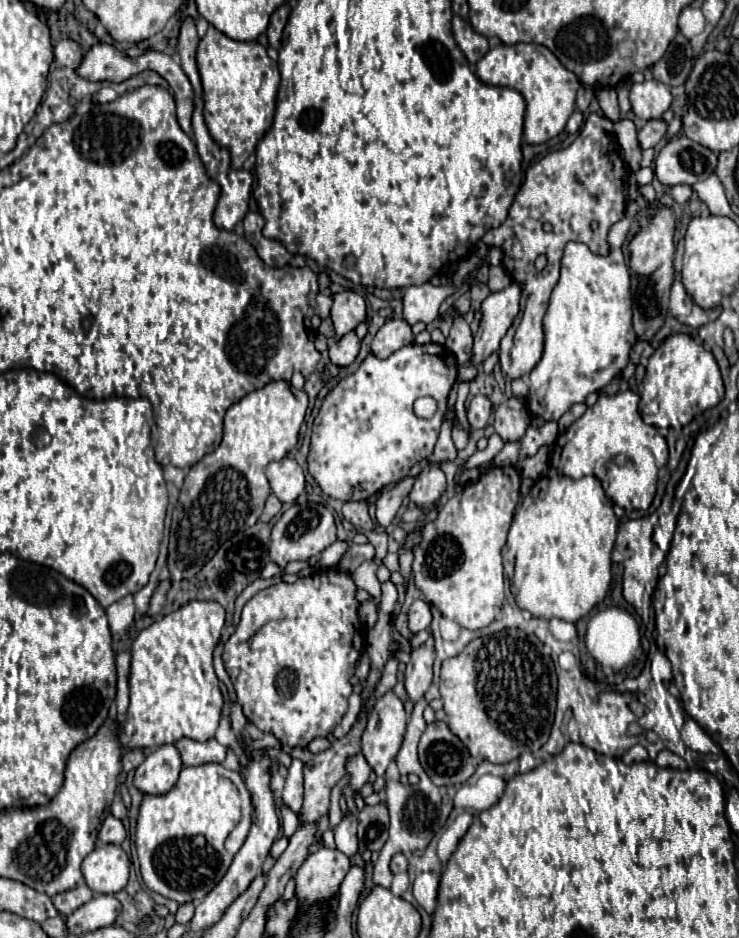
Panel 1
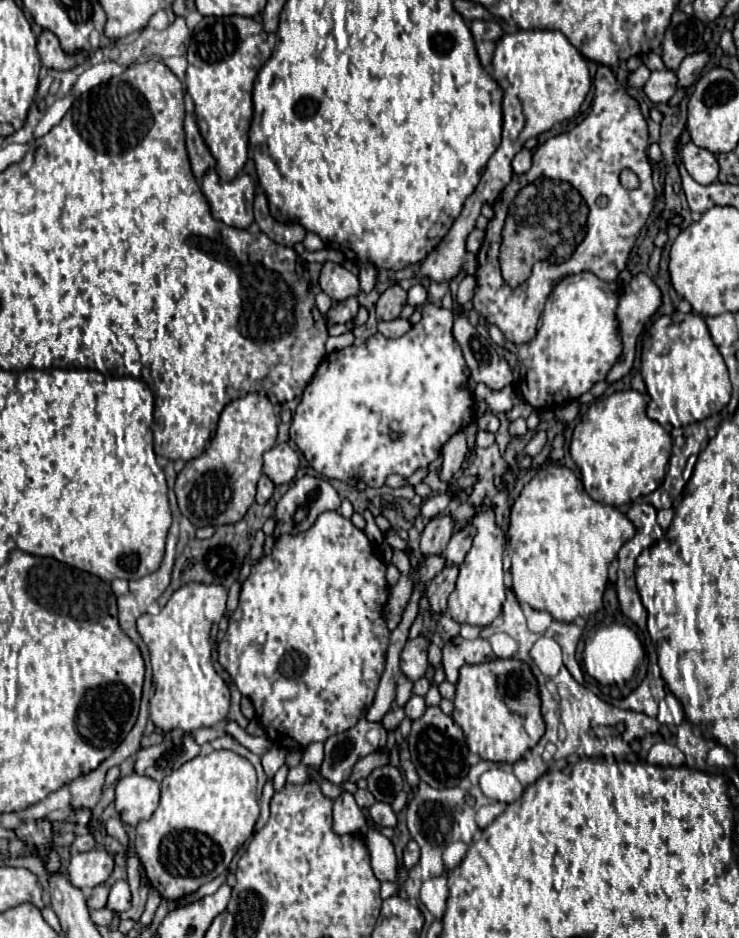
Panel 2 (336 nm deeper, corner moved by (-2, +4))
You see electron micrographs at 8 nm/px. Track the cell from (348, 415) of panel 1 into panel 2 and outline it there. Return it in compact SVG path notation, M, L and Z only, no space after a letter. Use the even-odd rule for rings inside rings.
M428 303L422 309L422 321L412 325L406 335L386 339L376 333L358 347L350 345L324 357L316 375L304 389L290 427L290 441L298 445L316 473L340 481L358 479L368 487L382 487L392 473L410 477L416 469L430 465L440 455L442 445L456 431L472 423L474 395L464 389L470 371L464 363L462 349L454 343L452 323L452 311ZM390 431L400 433L396 443L388 437Z

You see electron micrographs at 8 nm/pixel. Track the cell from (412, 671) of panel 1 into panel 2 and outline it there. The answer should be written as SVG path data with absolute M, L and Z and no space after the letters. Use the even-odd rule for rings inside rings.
M452 567L452 569L444 569L438 577L434 577L432 583L428 583L426 597L430 603L430 611L434 611L434 613L446 611L446 603L448 603L450 593L454 591L456 577L458 577L458 571L456 571L456 567Z

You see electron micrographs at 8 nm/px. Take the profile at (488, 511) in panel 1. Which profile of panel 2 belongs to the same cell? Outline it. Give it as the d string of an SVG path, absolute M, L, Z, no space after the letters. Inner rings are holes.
M482 505L480 515L476 513L474 517L470 517L468 525L472 525L476 533L472 539L472 549L468 551L462 567L458 569L460 575L456 581L456 589L448 597L448 613L458 623L486 627L498 617L504 603L506 589L502 583L504 571L502 571L502 557L500 557L500 553L504 553L504 533L502 527L496 523L494 505Z

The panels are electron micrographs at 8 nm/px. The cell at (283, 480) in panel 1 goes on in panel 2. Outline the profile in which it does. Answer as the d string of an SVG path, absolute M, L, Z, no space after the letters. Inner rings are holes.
M278 443L264 453L264 473L276 483L290 483L296 477L300 459L288 443Z

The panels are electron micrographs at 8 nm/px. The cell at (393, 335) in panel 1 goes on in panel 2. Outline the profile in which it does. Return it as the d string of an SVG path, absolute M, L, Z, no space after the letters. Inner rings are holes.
M400 285L388 287L376 303L378 321L394 321L400 317L402 307L406 305L406 291Z

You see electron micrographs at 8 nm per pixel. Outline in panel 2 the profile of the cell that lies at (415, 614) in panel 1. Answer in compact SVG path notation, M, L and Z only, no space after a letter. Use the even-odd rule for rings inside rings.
M466 525L464 529L460 529L458 533L452 535L448 547L444 549L444 567L462 565L468 549L472 545L472 535L474 535L474 529L470 525Z

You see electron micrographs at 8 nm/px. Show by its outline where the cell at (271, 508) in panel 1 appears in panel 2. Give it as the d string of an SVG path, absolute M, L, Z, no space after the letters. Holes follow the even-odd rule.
M262 475L262 479L258 481L258 495L256 495L256 503L258 503L258 505L264 505L264 503L272 497L272 493L274 493L274 483L272 483L266 475Z

